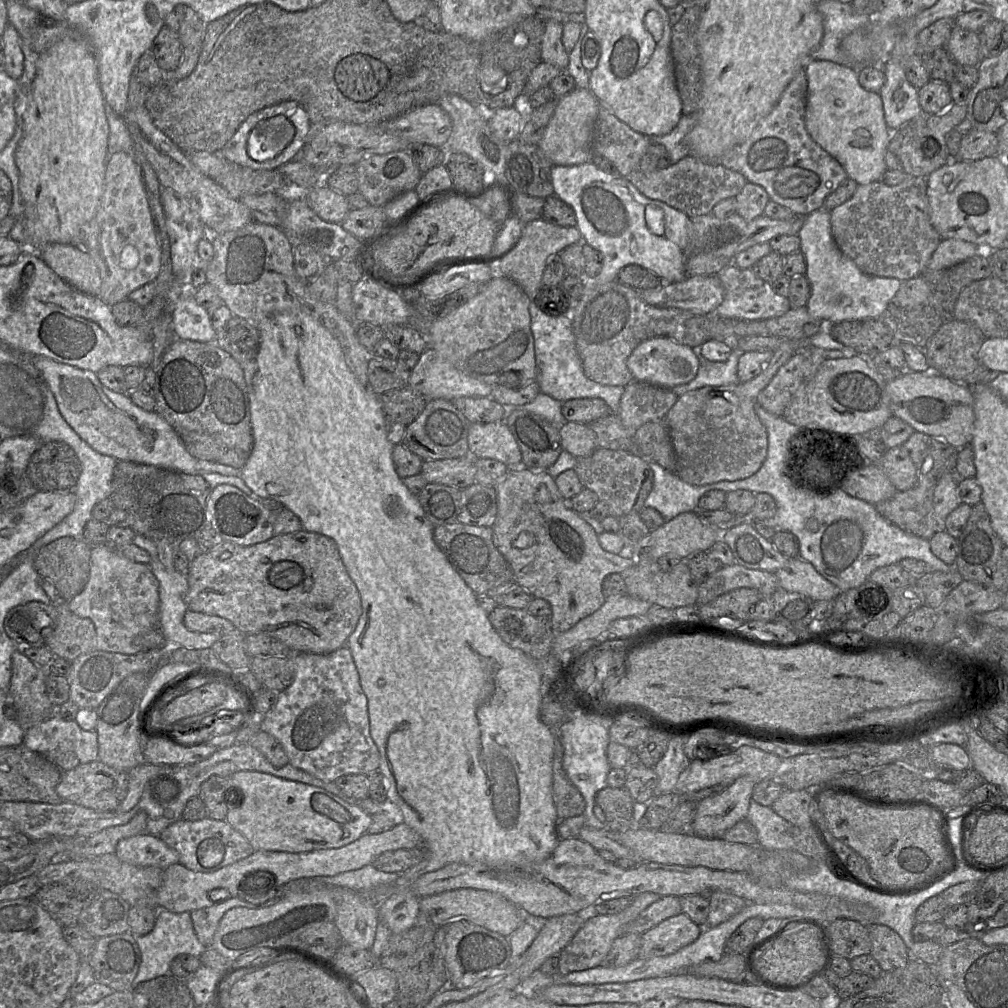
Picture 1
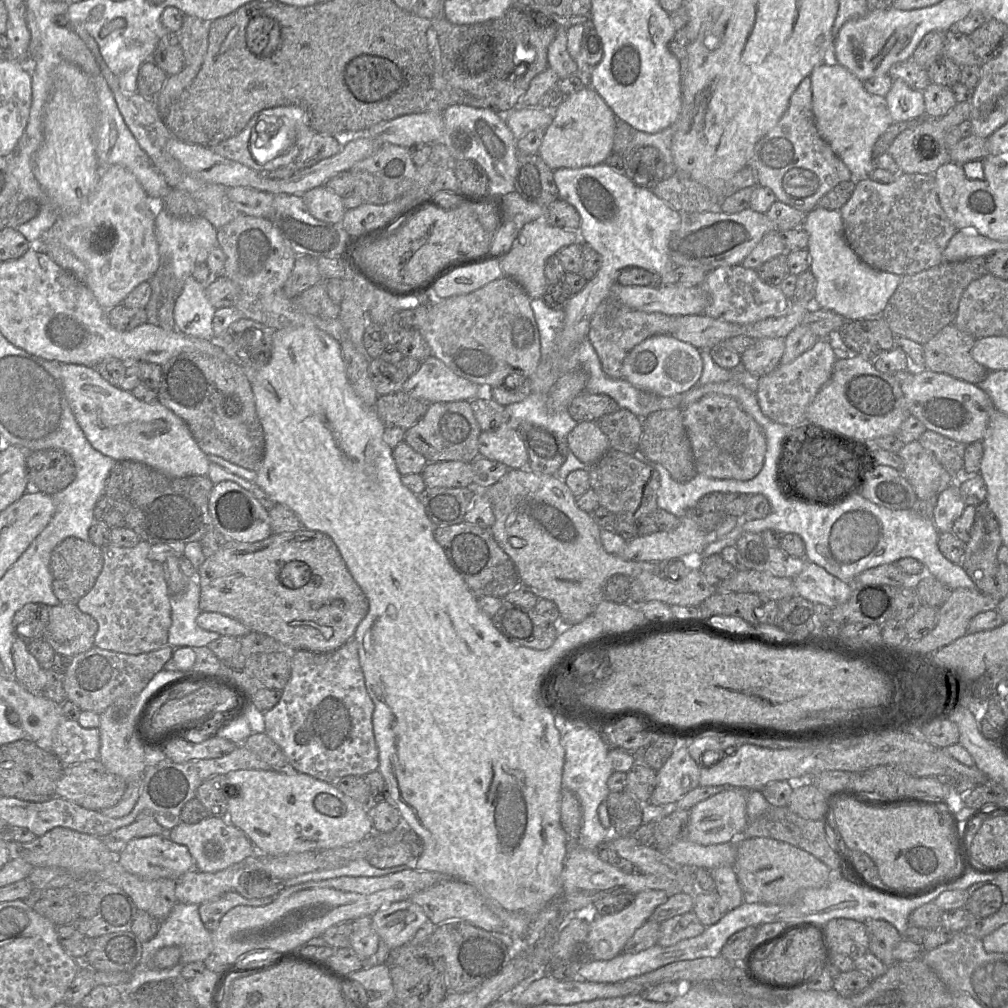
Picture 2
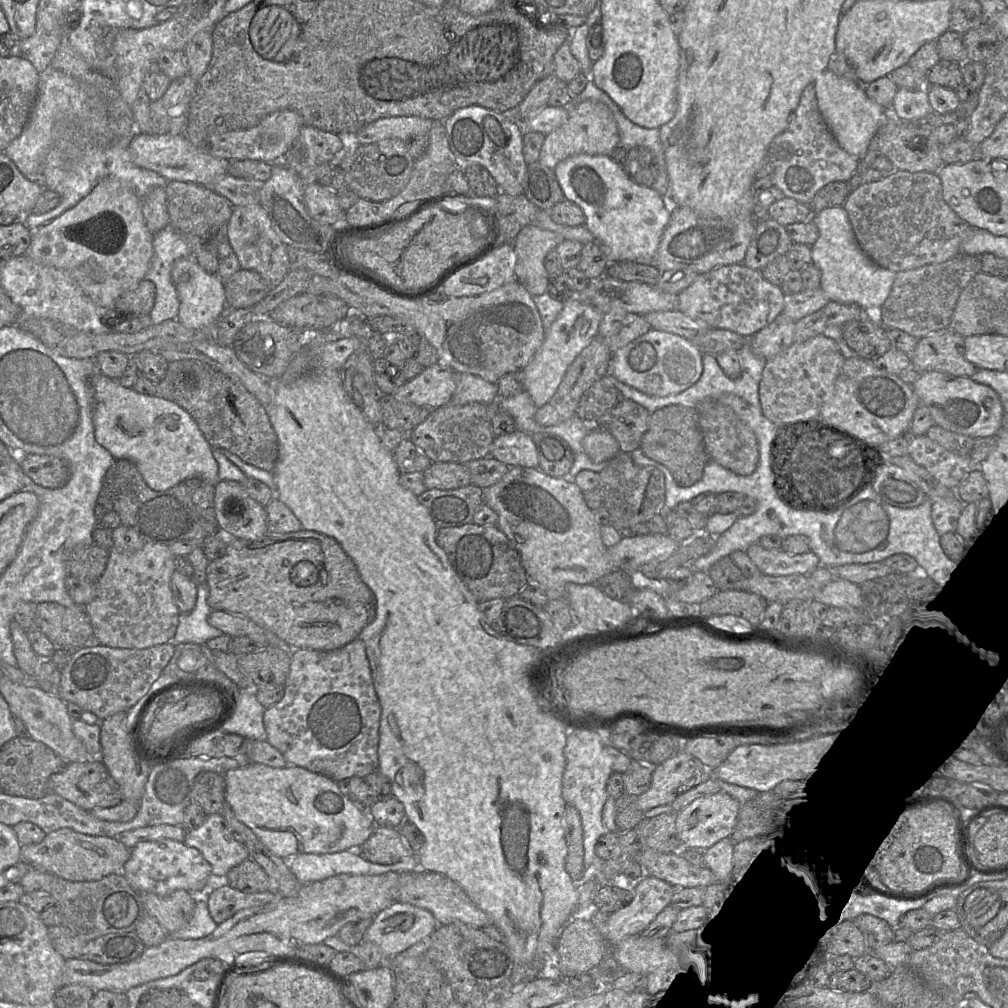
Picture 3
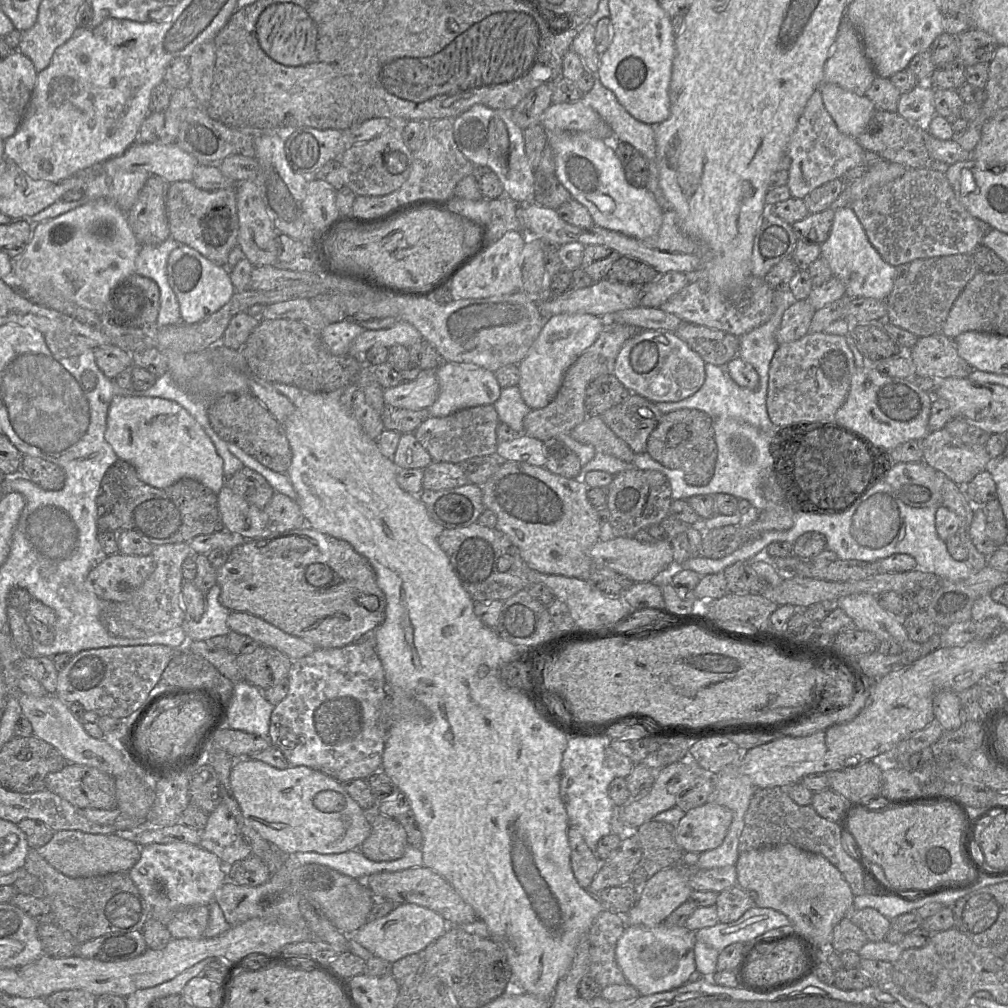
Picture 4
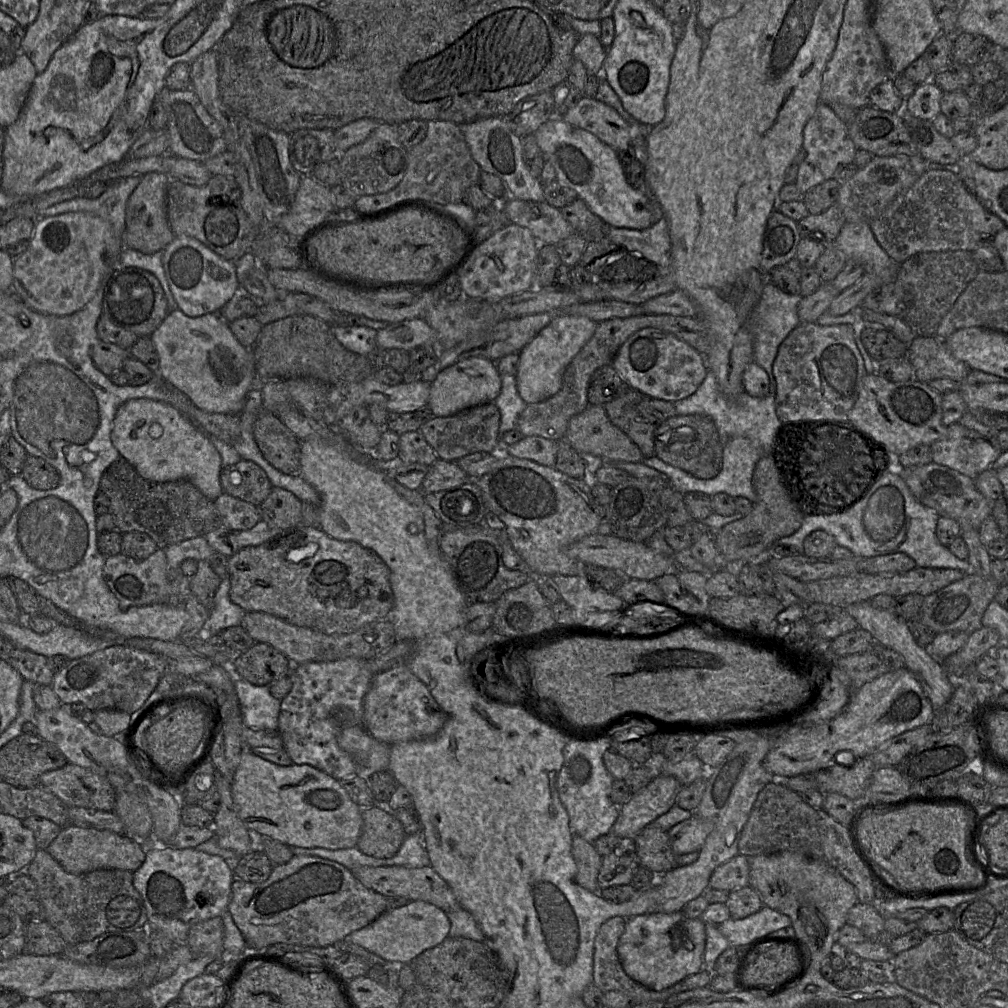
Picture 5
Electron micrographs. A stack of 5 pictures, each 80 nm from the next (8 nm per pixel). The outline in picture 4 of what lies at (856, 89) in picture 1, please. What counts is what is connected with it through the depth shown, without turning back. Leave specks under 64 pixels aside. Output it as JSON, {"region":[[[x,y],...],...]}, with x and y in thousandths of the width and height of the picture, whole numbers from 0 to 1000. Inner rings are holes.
{"region":[[[816,81],[813,86],[817,105],[833,131],[850,138],[869,110],[860,95],[852,95],[835,86]]]}

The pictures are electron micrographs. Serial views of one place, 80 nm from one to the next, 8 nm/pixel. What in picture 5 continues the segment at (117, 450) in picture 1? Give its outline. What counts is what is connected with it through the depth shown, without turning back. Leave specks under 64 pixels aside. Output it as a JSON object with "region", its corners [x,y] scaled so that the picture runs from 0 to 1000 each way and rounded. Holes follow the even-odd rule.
{"region":[[[147,395],[129,396],[114,411],[109,430],[112,442],[143,475],[154,478],[187,476],[212,497],[220,488],[219,452],[201,429],[171,402]]]}

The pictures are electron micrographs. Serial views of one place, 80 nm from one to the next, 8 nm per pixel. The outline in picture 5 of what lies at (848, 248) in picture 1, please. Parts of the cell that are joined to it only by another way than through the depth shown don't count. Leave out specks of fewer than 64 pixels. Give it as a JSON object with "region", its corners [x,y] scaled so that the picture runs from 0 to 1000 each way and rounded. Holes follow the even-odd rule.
{"region":[[[920,169],[905,186],[891,193],[873,214],[863,219],[862,224],[875,247],[889,261],[896,261],[915,250],[963,250],[972,240],[984,238],[991,229],[998,226],[990,214],[974,204],[950,174],[938,169]]]}

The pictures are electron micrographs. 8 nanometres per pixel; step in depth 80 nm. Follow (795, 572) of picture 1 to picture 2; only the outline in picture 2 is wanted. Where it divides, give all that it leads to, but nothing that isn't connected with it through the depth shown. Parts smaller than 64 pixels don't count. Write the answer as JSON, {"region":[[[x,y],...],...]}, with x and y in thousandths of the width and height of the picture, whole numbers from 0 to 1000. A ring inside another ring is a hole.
{"region":[[[800,558],[798,564],[786,575],[790,590],[822,603],[838,598],[845,588],[845,579],[836,577],[806,558]]]}

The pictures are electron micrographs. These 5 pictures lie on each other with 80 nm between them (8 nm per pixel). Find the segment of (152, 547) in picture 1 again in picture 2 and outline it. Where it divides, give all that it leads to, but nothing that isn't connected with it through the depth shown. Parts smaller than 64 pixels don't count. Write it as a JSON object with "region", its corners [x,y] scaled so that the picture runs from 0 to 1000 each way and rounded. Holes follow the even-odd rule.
{"region":[[[187,573],[183,587],[169,590],[170,621],[167,627],[167,640],[170,642],[201,642],[218,632],[214,627],[198,623],[194,614],[197,603],[198,581],[193,573]]]}

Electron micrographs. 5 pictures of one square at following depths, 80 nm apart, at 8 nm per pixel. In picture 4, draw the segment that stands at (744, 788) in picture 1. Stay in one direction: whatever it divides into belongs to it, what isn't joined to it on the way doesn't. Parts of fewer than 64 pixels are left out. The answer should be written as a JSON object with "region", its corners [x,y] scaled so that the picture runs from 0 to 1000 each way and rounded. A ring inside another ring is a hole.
{"region":[[[700,796],[687,802],[669,819],[669,831],[679,845],[696,846],[718,833],[727,806],[716,799]]]}

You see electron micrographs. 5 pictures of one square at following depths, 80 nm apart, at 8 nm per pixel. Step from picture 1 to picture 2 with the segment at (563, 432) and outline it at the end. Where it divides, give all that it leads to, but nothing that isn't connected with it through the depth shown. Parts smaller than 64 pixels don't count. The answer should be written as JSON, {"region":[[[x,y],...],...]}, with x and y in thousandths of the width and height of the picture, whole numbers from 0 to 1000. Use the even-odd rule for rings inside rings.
{"region":[[[590,418],[574,419],[562,434],[564,447],[580,461],[589,461],[603,446],[604,437]]]}

